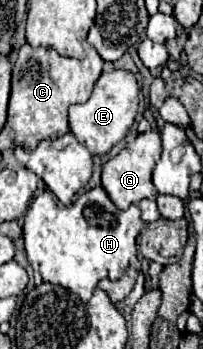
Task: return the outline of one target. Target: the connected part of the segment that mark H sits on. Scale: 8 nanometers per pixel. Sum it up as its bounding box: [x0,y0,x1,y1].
[24,186,144,302]

